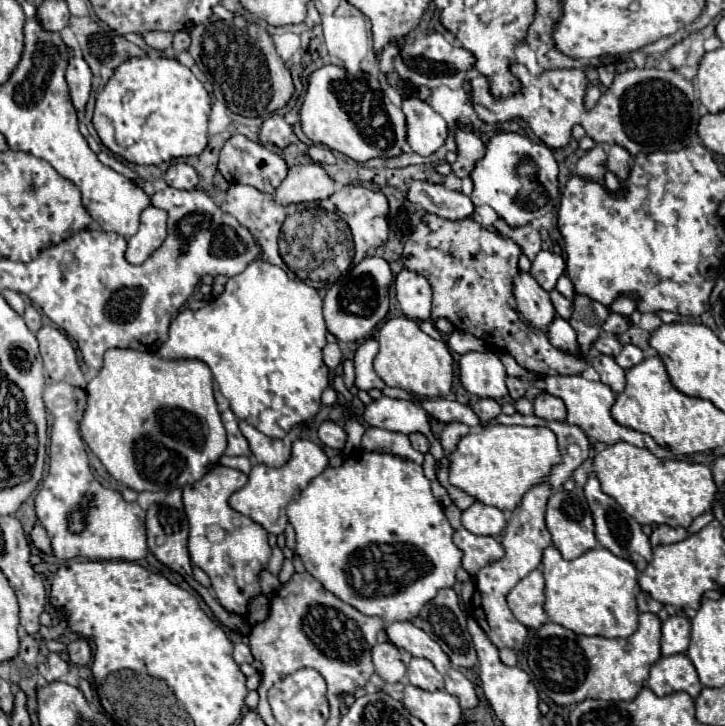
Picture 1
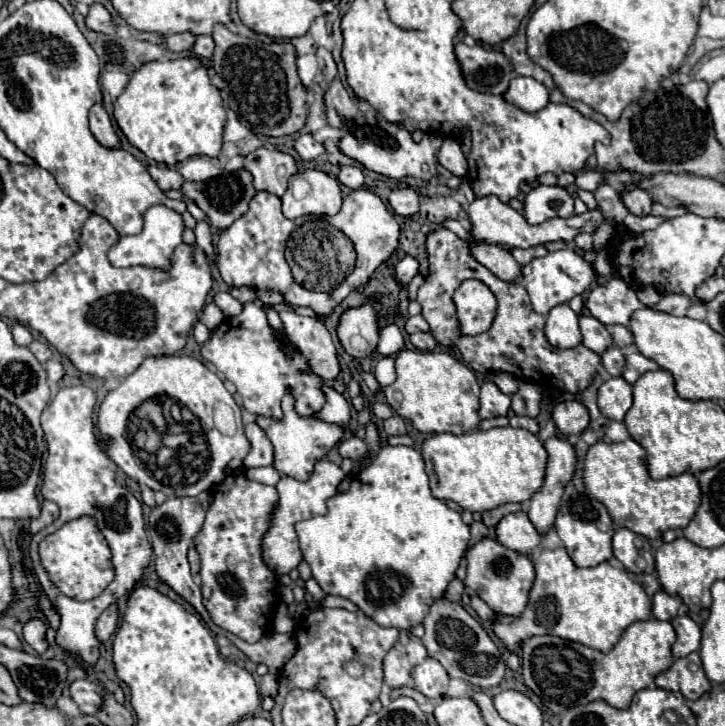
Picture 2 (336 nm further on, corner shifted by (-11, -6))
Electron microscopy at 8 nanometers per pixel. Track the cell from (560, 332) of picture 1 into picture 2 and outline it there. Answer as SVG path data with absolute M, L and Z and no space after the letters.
M559 304L551 308L545 328L547 328L547 340L551 346L575 348L581 344L579 316L567 304Z

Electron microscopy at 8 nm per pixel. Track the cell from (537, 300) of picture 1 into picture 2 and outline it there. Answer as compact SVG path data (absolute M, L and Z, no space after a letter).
M479 242L471 246L471 254L477 262L481 262L485 268L489 268L497 278L507 282L519 282L521 278L521 264L511 256L509 250L503 250L495 244Z

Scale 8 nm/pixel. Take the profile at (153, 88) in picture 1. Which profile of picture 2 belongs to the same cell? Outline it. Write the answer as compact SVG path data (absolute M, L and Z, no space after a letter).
M177 58L167 62L147 62L131 74L129 84L115 100L113 116L127 136L129 144L139 148L149 160L163 162L169 168L191 156L219 156L223 144L225 108L221 104L219 90L209 82L207 68L197 58Z

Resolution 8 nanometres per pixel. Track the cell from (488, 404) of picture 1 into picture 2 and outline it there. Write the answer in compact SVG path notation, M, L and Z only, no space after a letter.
M485 380L481 386L481 408L479 416L481 418L495 418L495 416L507 416L511 408L511 398L503 394L493 382Z

